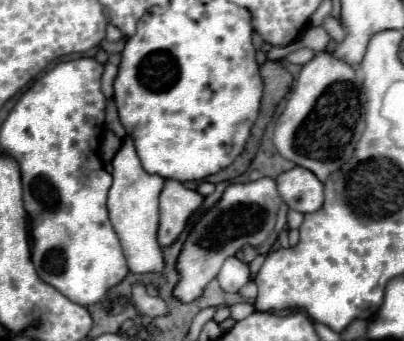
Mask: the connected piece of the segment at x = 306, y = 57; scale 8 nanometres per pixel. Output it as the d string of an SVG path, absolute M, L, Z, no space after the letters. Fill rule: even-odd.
M302 47L302 49L296 49L296 51L290 51L284 59L288 61L288 63L298 63L298 65L304 65L304 63L308 63L312 57L314 57L316 53L312 51L312 49L306 49L306 47Z

